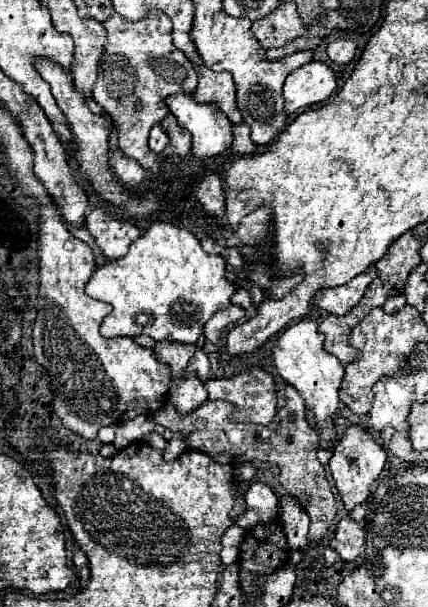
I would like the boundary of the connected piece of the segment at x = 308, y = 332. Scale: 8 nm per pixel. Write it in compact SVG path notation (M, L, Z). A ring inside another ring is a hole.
M301 319L299 323L283 331L283 335L275 341L273 363L277 367L277 373L301 393L301 397L305 399L305 409L315 417L313 429L319 435L319 447L331 449L339 439L337 429L333 425L333 413L339 405L337 391L343 381L343 365L337 357L325 353L323 339L325 337L321 337L321 333L317 331L317 323L313 319Z

